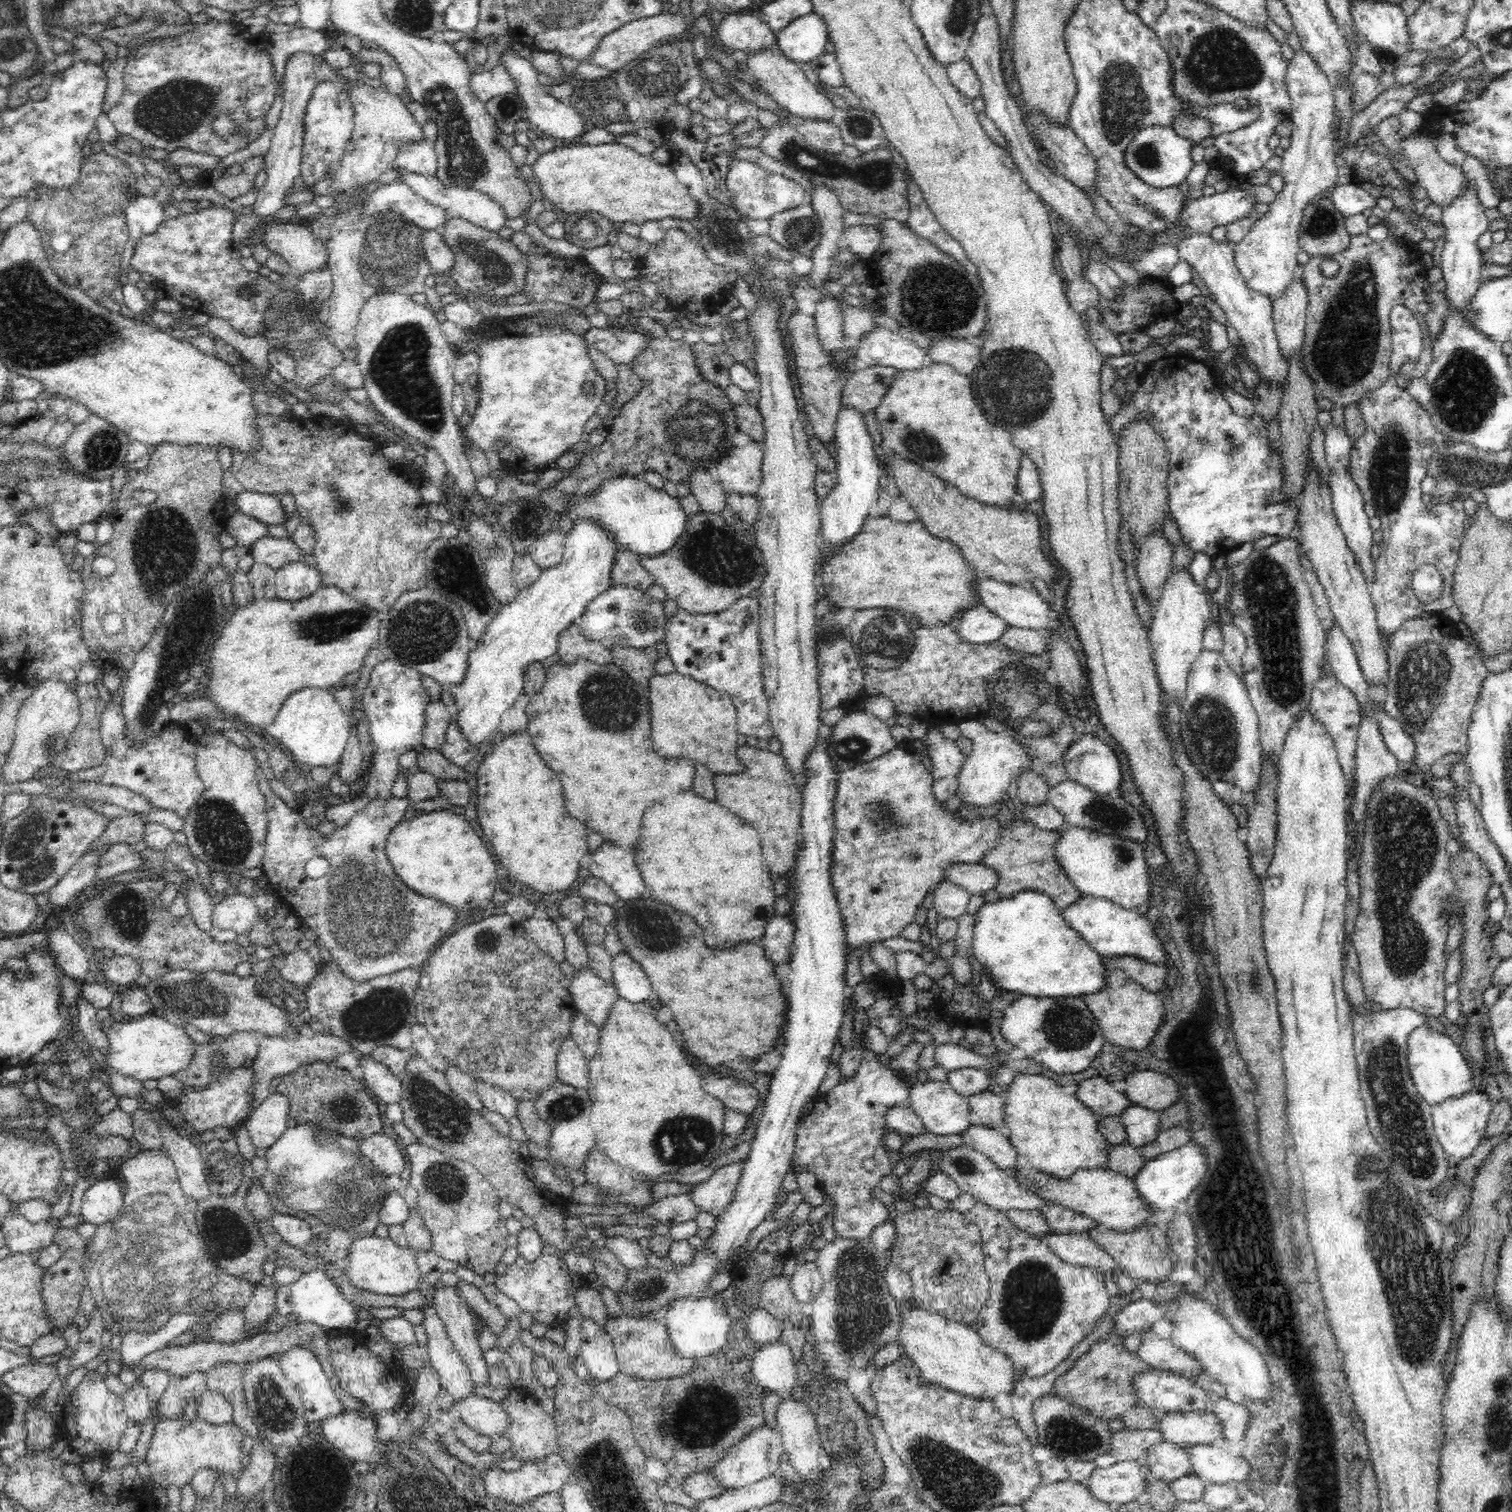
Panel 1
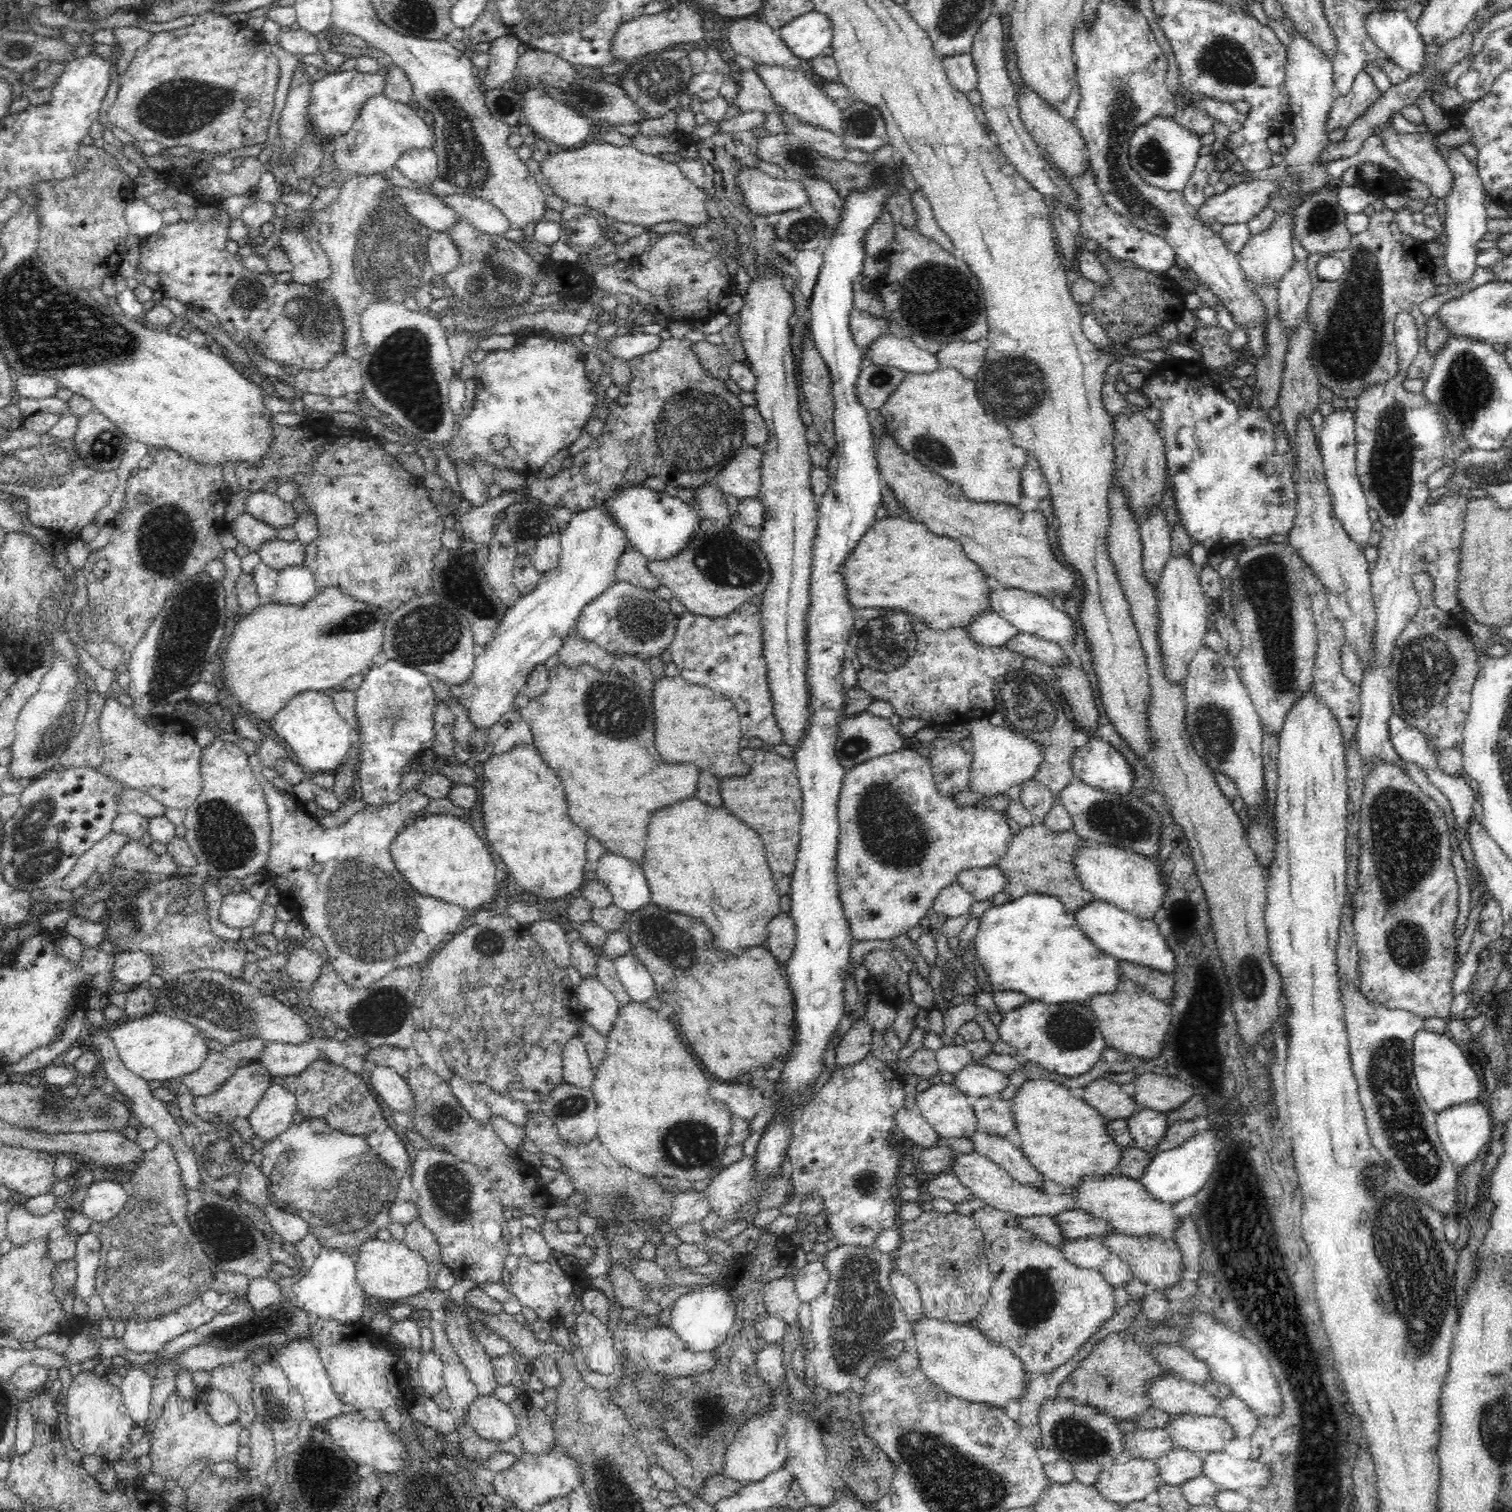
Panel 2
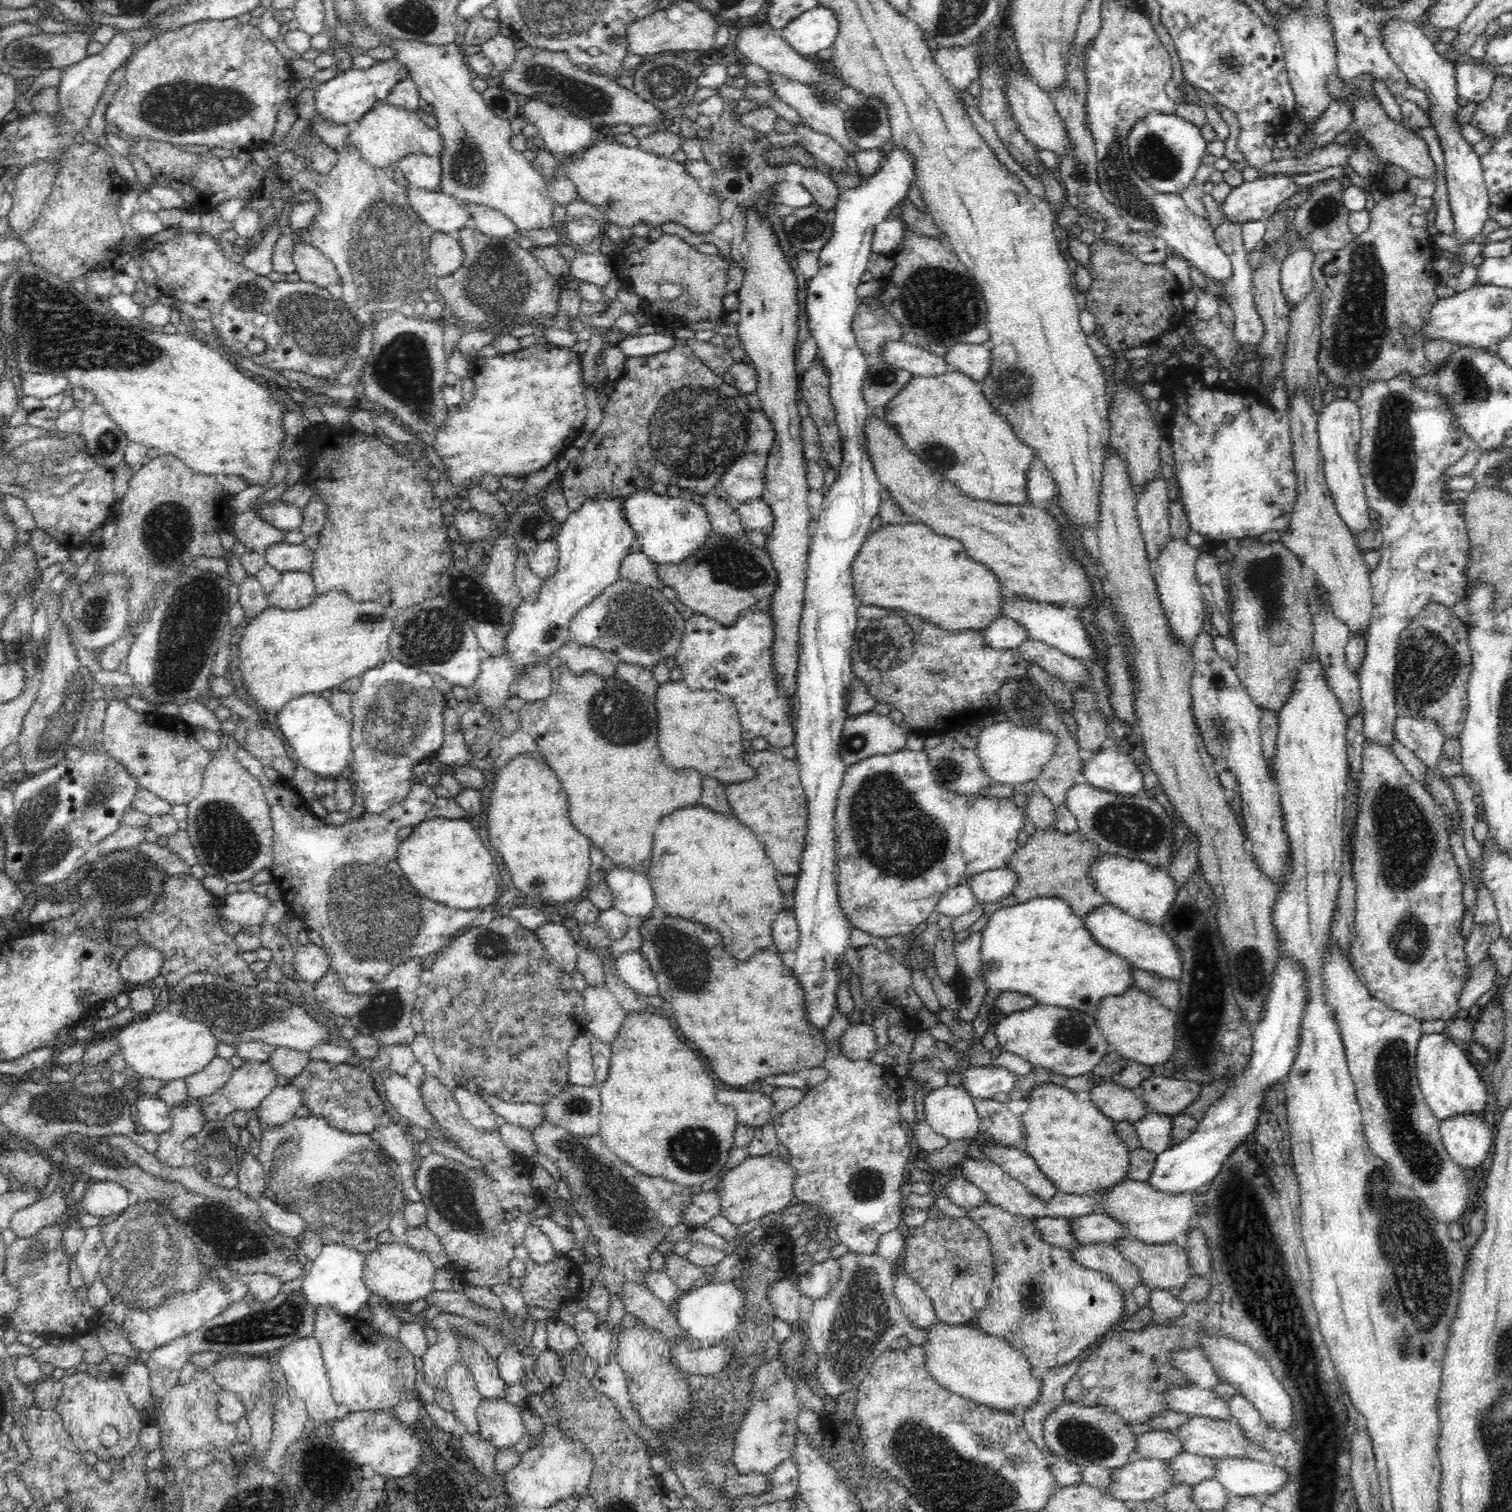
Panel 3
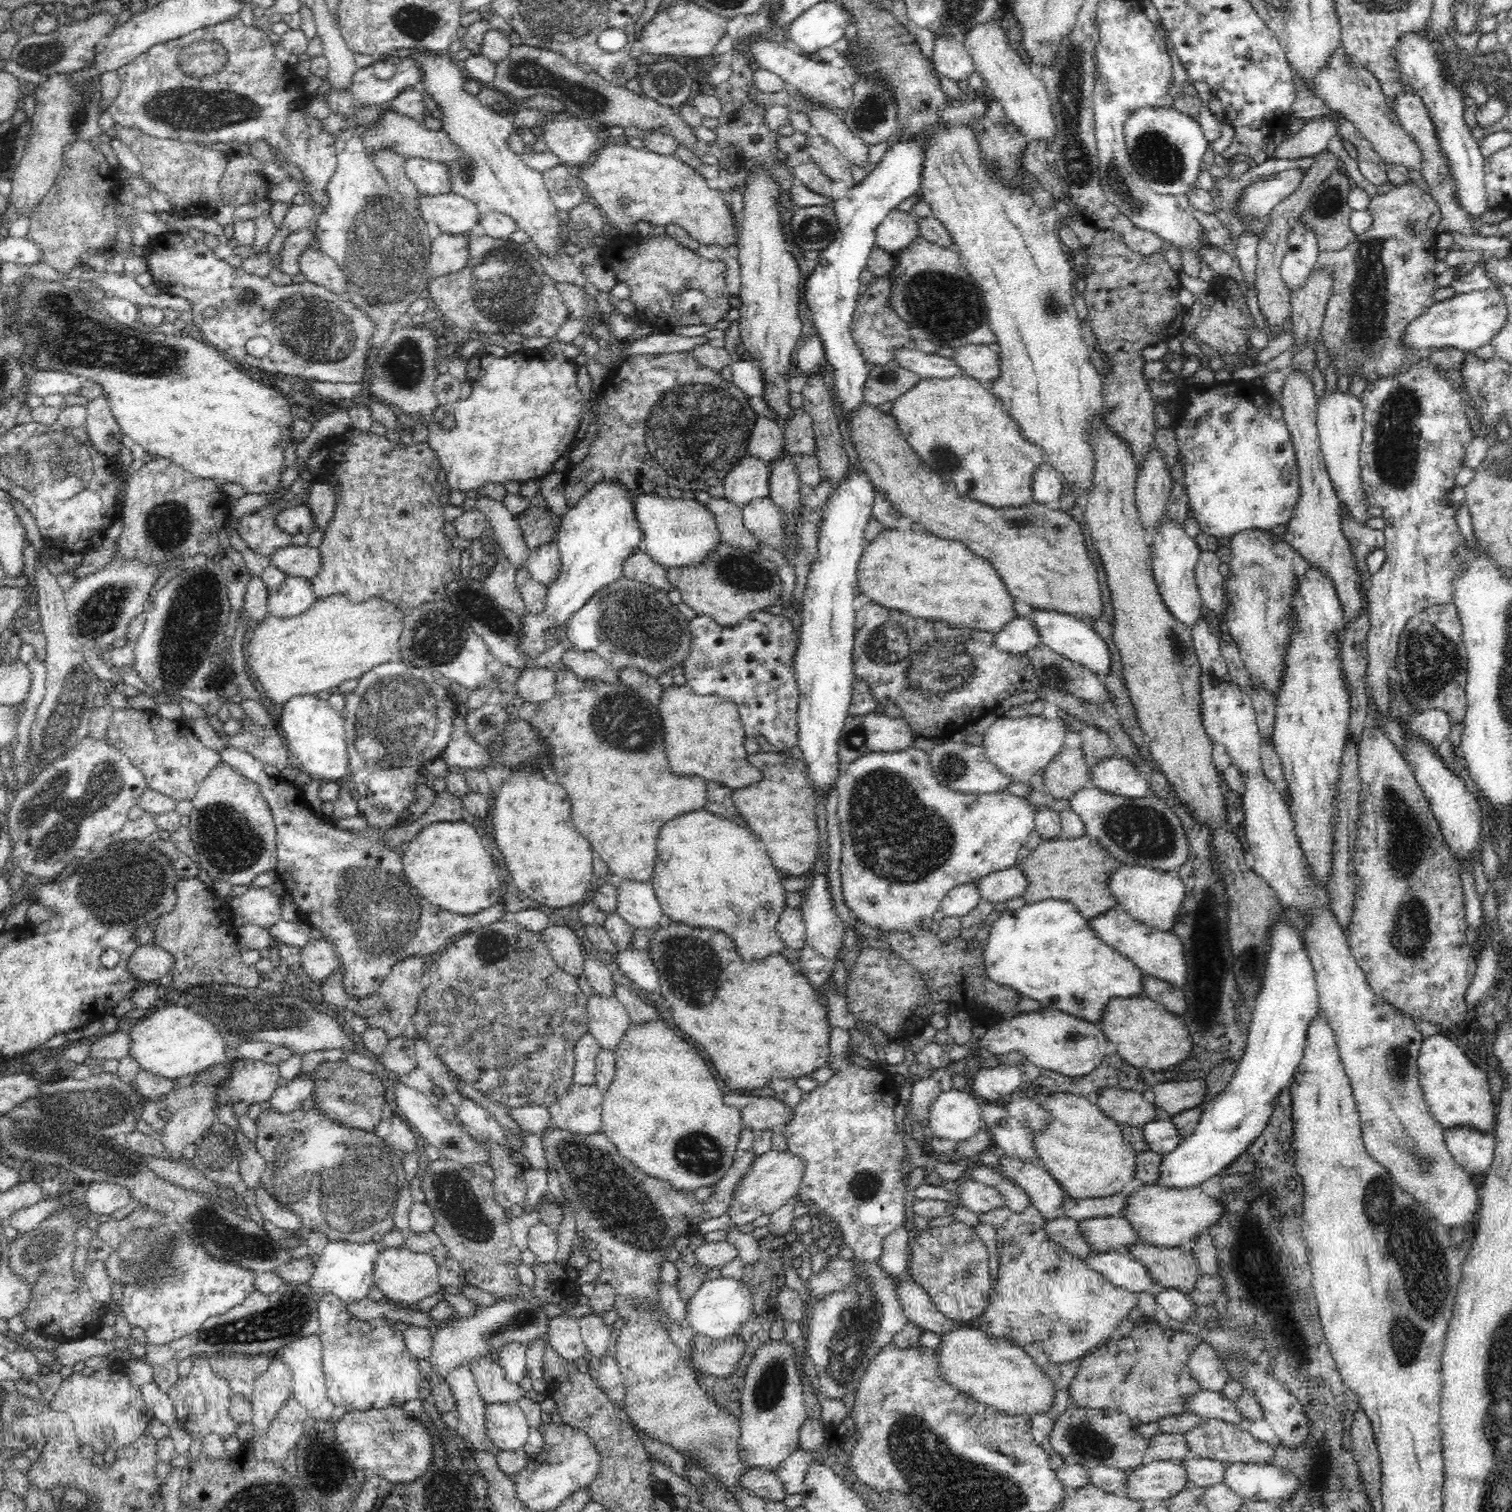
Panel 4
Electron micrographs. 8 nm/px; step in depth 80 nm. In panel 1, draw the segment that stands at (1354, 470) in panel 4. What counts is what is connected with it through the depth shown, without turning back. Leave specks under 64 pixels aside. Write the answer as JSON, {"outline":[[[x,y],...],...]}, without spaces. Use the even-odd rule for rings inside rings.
{"outline":[[[1331,423],[1328,426],[1328,430],[1324,431],[1324,452],[1327,466],[1330,467],[1331,471],[1329,488],[1333,497],[1333,512],[1344,537],[1346,537],[1348,546],[1352,548],[1352,554],[1355,554],[1355,558],[1358,558],[1359,569],[1363,571],[1368,584],[1371,584],[1373,582],[1374,572],[1376,572],[1375,560],[1370,555],[1371,547],[1375,544],[1373,540],[1374,530],[1370,527],[1370,518],[1368,518],[1364,511],[1365,501],[1362,493],[1360,493],[1356,482],[1352,481],[1350,453],[1353,441],[1348,436],[1344,425],[1340,424],[1336,427],[1336,425]]]}

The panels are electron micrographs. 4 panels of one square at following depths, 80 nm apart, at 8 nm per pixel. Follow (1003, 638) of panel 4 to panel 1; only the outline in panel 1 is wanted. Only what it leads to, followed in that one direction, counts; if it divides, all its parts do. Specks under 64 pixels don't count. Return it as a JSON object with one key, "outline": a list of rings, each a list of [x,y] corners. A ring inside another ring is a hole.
{"outline":[[[979,604],[970,610],[964,610],[959,617],[950,622],[959,635],[972,644],[993,643],[999,640],[1008,624],[996,617],[985,605]]]}

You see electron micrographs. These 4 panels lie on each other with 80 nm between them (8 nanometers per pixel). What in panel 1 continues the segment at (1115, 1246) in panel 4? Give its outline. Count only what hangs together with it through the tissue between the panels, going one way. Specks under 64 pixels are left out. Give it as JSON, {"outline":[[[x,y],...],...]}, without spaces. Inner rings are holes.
{"outline":[[[1046,1205],[1039,1210],[1040,1214],[1046,1219],[1048,1227],[1052,1229],[1053,1233],[1057,1234],[1082,1234],[1092,1230],[1092,1228],[1102,1229],[1095,1220],[1068,1210],[1062,1205]]]}

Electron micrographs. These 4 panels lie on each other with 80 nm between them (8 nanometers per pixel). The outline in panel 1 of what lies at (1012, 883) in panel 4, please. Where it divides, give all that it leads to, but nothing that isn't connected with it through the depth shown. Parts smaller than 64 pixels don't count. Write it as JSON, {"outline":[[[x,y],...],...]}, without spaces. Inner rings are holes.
{"outline":[[[983,863],[952,865],[946,870],[946,880],[966,889],[971,895],[984,895],[997,883],[996,870]]]}

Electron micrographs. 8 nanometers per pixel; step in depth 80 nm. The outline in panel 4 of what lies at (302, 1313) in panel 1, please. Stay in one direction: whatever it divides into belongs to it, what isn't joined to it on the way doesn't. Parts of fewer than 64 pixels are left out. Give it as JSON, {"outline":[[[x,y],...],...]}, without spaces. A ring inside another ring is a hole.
{"outline":[[[336,1240],[328,1242],[322,1254],[315,1259],[313,1277],[309,1280],[308,1286],[317,1298],[324,1298],[330,1291],[335,1294],[344,1306],[358,1302],[370,1292],[373,1284],[372,1275],[375,1269],[375,1262],[382,1252],[382,1248],[377,1240],[370,1240],[364,1243],[352,1243],[351,1240]]]}

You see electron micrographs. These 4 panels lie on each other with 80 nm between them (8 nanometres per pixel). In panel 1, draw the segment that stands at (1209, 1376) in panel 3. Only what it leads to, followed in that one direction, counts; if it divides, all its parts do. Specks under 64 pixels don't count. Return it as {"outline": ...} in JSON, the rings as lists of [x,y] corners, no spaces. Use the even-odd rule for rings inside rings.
{"outline":[[[1151,1328],[1144,1331],[1142,1341],[1137,1347],[1137,1350],[1139,1357],[1144,1359],[1144,1362],[1147,1362],[1148,1366],[1151,1366],[1151,1368],[1172,1371],[1173,1373],[1182,1375],[1192,1381],[1194,1381],[1194,1378],[1198,1373],[1204,1371],[1197,1360],[1194,1360],[1194,1358],[1189,1354],[1186,1354],[1183,1350],[1176,1348],[1171,1339],[1160,1339]]]}

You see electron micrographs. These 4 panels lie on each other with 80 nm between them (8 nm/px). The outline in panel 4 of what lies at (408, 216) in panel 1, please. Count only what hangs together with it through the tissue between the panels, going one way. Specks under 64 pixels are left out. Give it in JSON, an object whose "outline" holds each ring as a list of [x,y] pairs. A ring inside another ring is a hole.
{"outline":[[[452,192],[431,197],[420,193],[415,205],[426,221],[425,228],[431,241],[439,233],[466,234],[480,222],[482,216],[478,213],[475,202],[470,202],[467,198]]]}

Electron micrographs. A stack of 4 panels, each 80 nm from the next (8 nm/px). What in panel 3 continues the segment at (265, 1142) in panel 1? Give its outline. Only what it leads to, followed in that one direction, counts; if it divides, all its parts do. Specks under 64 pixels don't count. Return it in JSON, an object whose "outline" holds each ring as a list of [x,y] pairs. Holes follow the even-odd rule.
{"outline":[[[288,1084],[277,1085],[255,1109],[261,1130],[264,1131],[264,1126],[280,1126],[281,1123],[294,1118],[296,1109],[301,1105],[302,1094],[304,1091],[300,1087],[292,1087]]]}

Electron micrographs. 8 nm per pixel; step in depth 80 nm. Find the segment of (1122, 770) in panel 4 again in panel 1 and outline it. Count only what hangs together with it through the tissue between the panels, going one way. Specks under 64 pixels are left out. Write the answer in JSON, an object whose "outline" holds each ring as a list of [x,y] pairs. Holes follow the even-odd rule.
{"outline":[[[1083,734],[1064,753],[1064,766],[1069,780],[1088,787],[1096,793],[1117,792],[1120,787],[1120,763],[1118,757],[1103,740]]]}

